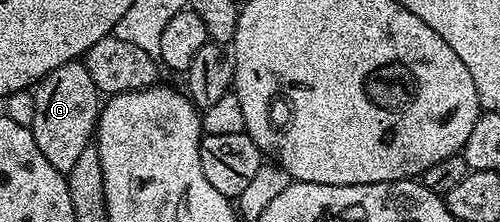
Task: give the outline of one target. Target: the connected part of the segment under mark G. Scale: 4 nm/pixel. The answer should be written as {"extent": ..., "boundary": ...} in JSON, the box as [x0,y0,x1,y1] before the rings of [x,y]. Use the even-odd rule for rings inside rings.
{"extent":[31,59,99,175],"boundary":[[[78,59],[55,67],[55,71],[37,82],[32,94],[34,121],[31,128],[35,143],[39,143],[39,151],[43,151],[47,163],[51,163],[55,171],[67,175],[71,167],[75,167],[79,155],[90,148],[97,132],[99,94],[95,83],[91,83],[91,75],[87,75],[84,60]]]}

